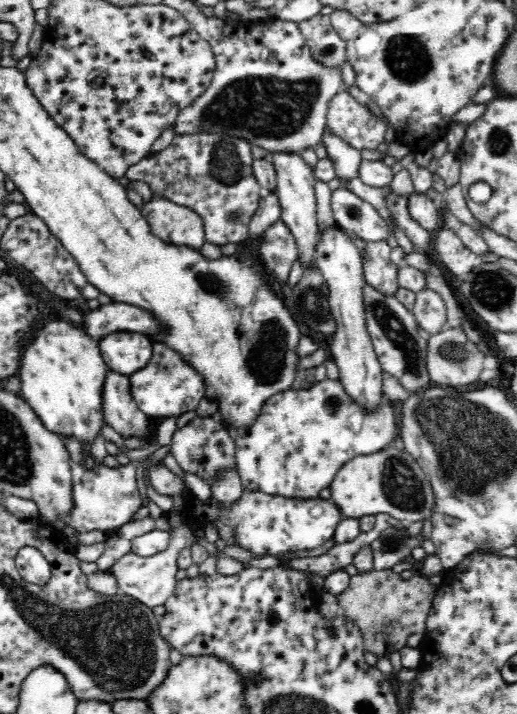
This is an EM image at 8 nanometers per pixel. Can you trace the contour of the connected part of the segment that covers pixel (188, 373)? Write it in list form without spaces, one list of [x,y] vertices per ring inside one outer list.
[[[154,344],[153,357],[148,364],[128,375],[130,383],[130,398],[149,418],[164,418],[181,415],[189,410],[195,410],[198,402],[207,396],[208,380],[191,362],[176,348],[172,350],[168,344]]]

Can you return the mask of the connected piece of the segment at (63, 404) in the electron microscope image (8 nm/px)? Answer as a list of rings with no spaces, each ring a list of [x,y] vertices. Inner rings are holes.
[[[58,318],[38,328],[32,342],[21,354],[18,367],[20,393],[41,417],[46,428],[62,436],[73,434],[81,441],[90,440],[91,443],[104,422],[100,413],[100,392],[107,367],[98,350],[98,342],[80,326]]]

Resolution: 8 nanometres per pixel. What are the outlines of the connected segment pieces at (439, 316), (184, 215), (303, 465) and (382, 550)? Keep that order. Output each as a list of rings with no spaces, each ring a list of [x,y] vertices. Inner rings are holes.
[[[428,287],[416,292],[412,309],[417,325],[424,329],[427,336],[436,335],[446,322],[446,305],[443,298]]]
[[[155,189],[149,202],[139,208],[152,236],[171,247],[188,247],[199,251],[204,244],[202,218],[193,209],[166,199]]]
[[[324,379],[313,384],[307,389],[294,390],[292,388],[288,390],[282,390],[282,392],[276,392],[266,398],[262,402],[262,406],[258,408],[258,412],[255,413],[254,418],[246,424],[243,428],[237,430],[233,436],[234,441],[234,456],[233,465],[238,471],[239,478],[243,487],[249,488],[252,491],[265,492],[267,495],[278,495],[286,498],[294,499],[314,499],[317,498],[317,493],[323,488],[328,488],[334,479],[337,470],[342,468],[343,463],[352,460],[358,455],[372,454],[375,451],[380,451],[385,445],[392,445],[394,437],[397,434],[396,419],[397,419],[397,404],[391,402],[386,398],[382,403],[381,411],[377,412],[377,415],[364,415],[359,410],[358,406],[354,406],[354,403],[348,398],[344,387],[340,380],[334,381],[332,379]]]
[[[398,527],[385,528],[370,545],[373,550],[372,568],[386,570],[394,564],[404,561],[411,556],[411,550],[422,547],[427,555],[436,555],[436,545],[430,539],[422,538],[421,532],[415,537],[407,535],[407,529]]]

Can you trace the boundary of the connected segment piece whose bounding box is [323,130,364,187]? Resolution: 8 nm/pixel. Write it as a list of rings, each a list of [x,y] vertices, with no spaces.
[[[325,132],[323,142],[327,146],[327,157],[334,163],[337,178],[344,187],[360,179],[361,164],[364,162],[360,151],[342,139]]]

